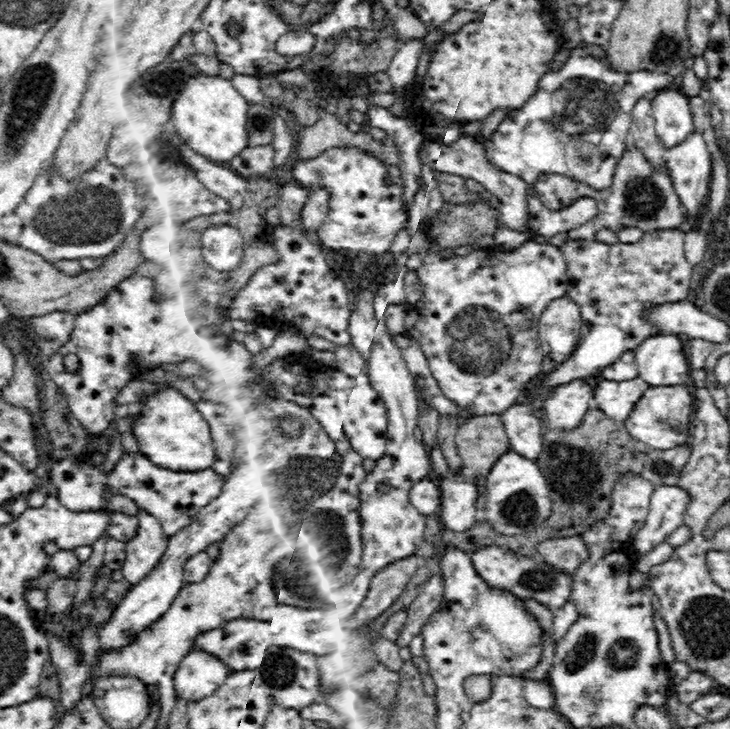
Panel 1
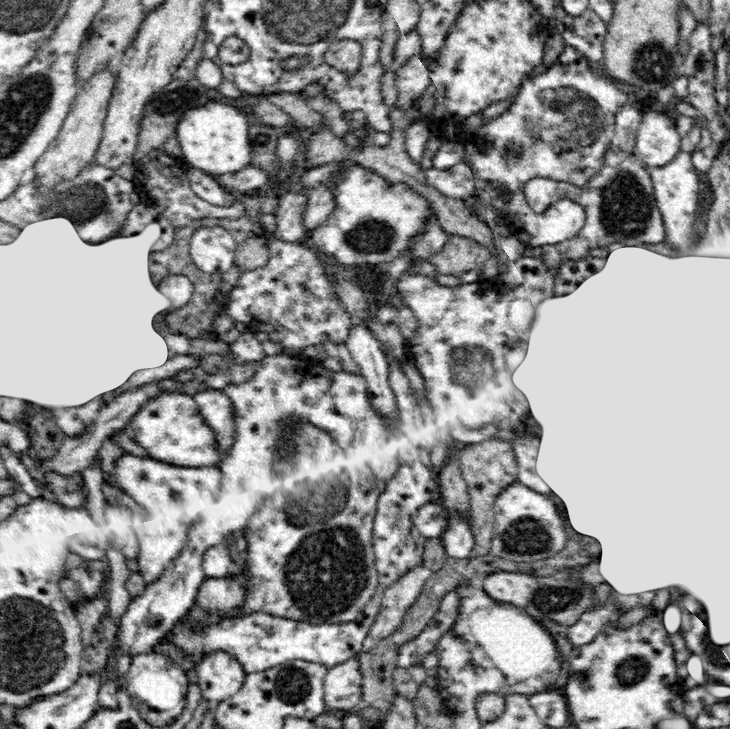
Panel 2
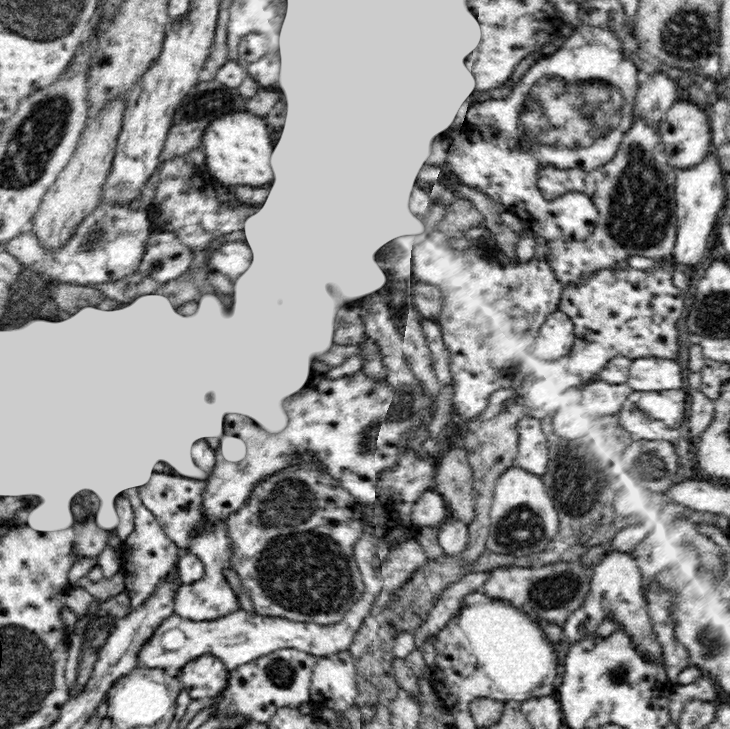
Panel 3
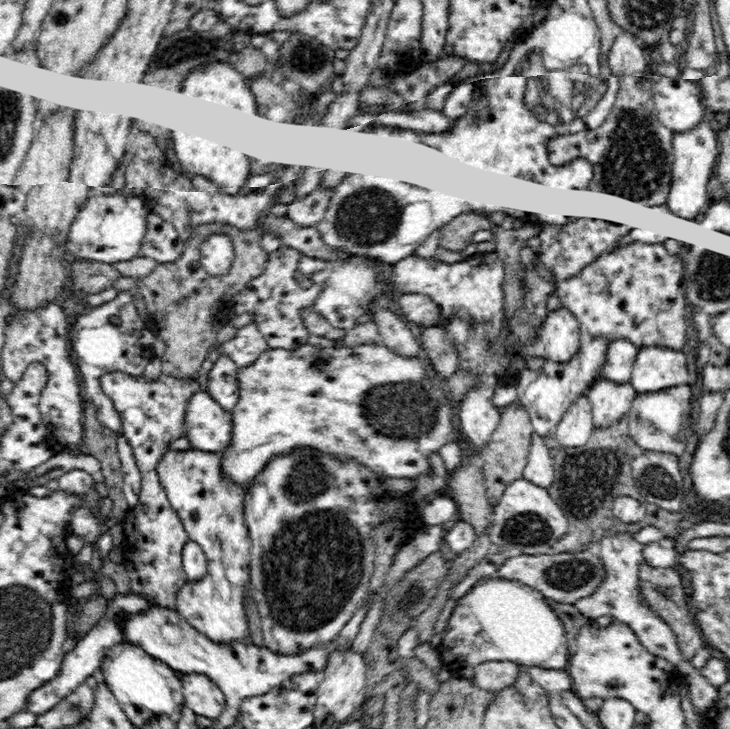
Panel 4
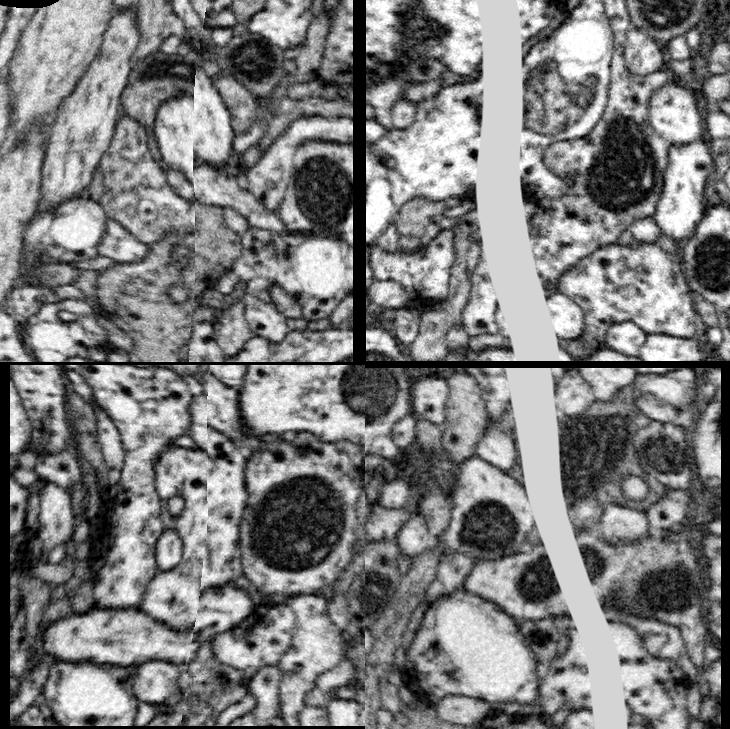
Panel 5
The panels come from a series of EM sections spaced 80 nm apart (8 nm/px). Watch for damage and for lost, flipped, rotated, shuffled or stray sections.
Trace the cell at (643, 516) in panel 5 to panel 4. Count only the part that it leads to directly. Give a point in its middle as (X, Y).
(620, 600)

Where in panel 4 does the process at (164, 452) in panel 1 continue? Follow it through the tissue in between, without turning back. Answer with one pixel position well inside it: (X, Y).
(208, 426)

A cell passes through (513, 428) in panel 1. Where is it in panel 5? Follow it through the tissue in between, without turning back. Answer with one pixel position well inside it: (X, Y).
(498, 449)

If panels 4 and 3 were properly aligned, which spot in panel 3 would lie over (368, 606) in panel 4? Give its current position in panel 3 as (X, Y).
(362, 620)

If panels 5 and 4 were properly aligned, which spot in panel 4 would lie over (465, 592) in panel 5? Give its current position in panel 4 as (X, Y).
(504, 579)

